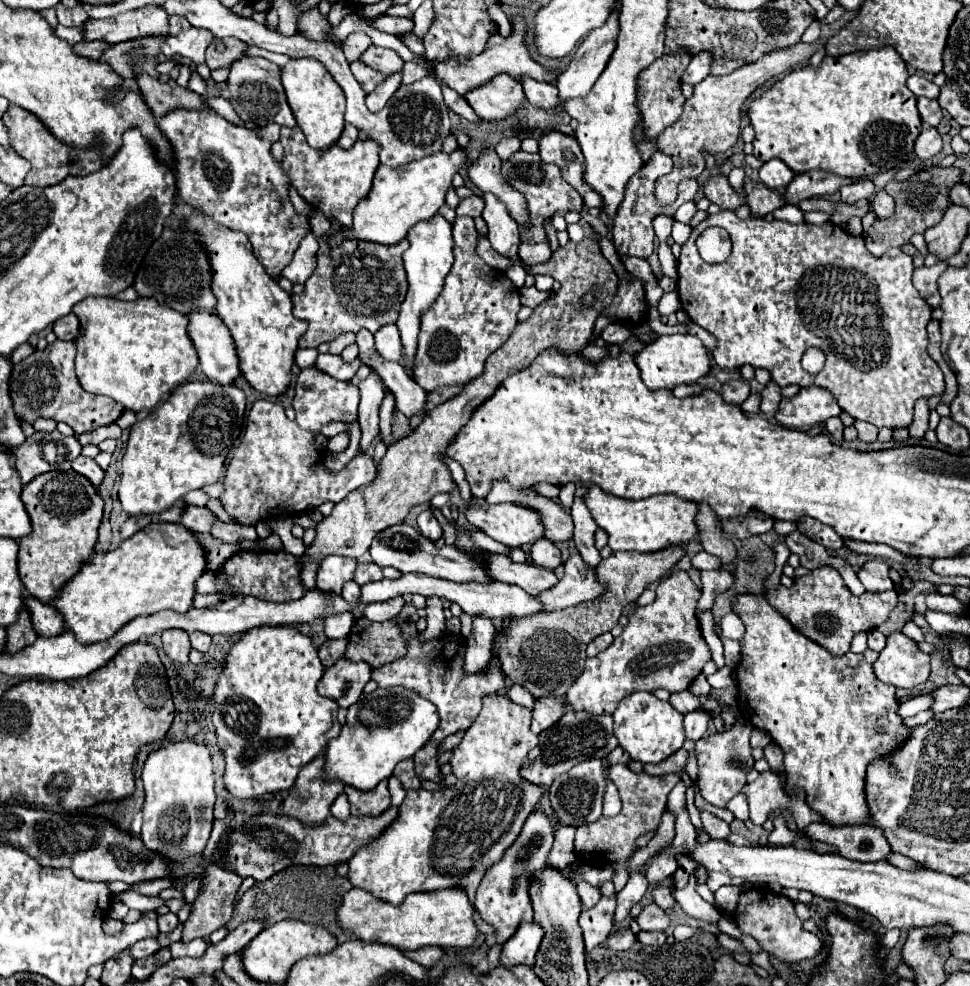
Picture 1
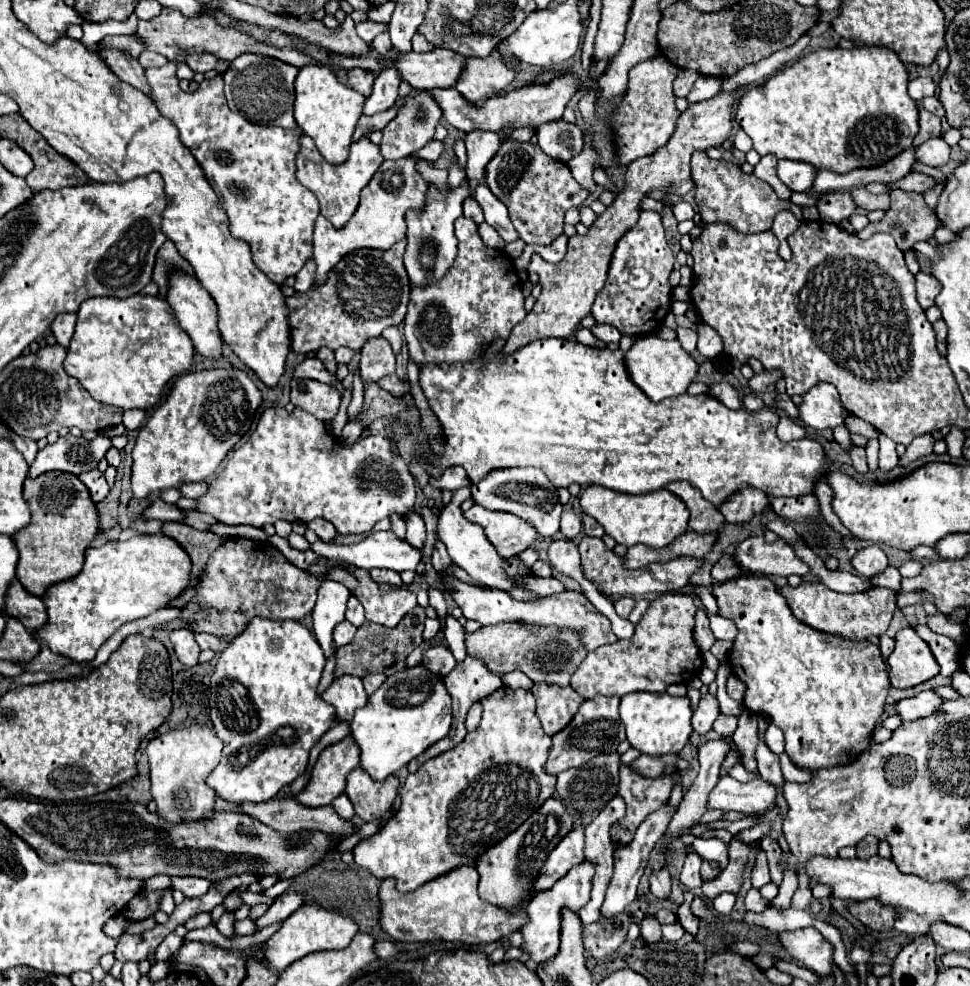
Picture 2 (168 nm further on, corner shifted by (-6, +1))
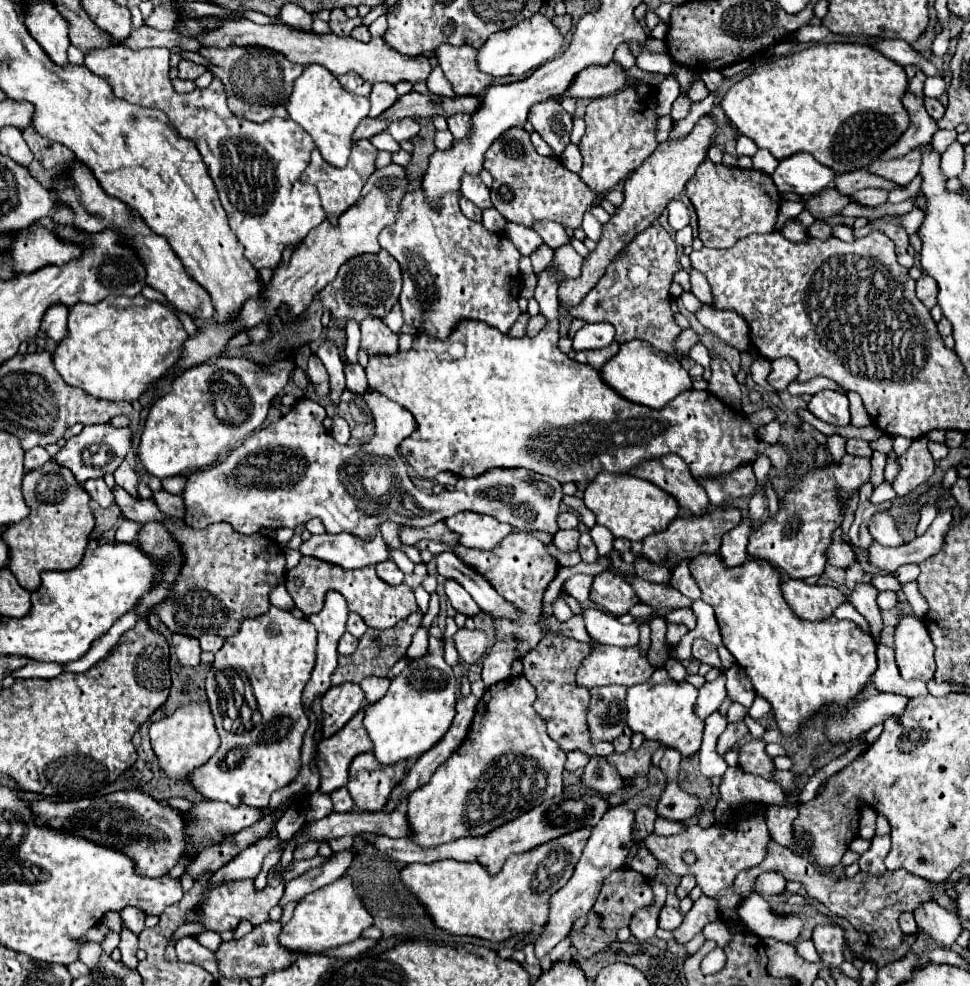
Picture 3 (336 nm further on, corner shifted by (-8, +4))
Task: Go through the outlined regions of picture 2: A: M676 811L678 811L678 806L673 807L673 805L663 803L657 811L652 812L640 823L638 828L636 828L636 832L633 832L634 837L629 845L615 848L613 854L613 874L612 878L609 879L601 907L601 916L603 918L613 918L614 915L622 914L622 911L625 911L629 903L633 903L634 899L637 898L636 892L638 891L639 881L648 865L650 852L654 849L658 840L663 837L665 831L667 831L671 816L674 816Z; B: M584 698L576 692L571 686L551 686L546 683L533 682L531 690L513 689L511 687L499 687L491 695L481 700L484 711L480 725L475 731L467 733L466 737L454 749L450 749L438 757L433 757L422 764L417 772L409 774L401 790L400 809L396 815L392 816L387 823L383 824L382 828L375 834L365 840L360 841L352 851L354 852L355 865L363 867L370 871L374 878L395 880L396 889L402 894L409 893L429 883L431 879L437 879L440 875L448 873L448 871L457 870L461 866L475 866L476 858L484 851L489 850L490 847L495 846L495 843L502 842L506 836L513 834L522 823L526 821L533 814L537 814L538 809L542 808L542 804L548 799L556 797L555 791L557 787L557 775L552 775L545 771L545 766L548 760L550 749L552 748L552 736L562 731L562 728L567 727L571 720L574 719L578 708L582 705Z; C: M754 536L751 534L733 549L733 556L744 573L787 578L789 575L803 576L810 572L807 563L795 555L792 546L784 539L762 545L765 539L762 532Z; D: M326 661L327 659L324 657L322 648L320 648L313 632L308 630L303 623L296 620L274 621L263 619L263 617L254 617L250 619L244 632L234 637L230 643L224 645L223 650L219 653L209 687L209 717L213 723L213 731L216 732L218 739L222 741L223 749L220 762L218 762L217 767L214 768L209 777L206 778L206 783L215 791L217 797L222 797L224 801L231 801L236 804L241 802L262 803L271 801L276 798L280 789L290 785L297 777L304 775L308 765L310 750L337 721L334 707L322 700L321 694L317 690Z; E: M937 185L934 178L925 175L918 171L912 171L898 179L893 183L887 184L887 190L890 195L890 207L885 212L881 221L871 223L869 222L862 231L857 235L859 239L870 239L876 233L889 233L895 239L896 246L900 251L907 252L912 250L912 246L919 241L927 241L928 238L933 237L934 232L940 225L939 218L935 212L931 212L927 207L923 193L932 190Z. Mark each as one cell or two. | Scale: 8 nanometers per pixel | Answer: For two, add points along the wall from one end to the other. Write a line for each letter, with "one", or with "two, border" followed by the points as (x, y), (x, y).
A: one
B: two, border (531, 690), (530, 692), (535, 703), (535, 716), (540, 722), (541, 729), (550, 738)
C: one
D: one
E: two, border (888, 191), (899, 188), (922, 194)

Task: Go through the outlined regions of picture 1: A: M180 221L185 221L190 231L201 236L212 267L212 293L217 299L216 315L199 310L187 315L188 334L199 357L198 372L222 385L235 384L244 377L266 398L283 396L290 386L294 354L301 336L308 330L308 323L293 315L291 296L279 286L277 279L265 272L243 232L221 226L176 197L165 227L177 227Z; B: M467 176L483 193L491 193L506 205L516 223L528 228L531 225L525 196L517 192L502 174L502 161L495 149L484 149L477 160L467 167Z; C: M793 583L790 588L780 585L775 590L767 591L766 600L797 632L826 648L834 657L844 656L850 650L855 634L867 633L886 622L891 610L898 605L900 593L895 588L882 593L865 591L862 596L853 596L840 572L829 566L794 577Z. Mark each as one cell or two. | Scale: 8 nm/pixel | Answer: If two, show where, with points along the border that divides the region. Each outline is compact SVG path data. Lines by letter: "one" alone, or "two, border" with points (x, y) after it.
A: two, border (216, 315), (228, 329), (236, 348), (236, 355), (239, 358), (239, 369), (243, 376)
B: one
C: one

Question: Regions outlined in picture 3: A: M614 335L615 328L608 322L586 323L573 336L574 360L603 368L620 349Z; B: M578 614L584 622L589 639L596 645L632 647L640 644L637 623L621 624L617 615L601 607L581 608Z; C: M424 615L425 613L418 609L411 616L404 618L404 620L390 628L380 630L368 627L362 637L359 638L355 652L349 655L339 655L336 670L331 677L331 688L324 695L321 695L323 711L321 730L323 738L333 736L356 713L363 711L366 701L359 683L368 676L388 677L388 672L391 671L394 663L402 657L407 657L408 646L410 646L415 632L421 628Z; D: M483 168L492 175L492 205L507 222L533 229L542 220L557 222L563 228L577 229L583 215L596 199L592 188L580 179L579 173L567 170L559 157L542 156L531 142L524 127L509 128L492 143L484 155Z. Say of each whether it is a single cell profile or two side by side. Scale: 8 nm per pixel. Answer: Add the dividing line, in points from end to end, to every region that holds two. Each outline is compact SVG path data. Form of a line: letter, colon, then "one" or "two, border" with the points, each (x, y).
A: two, border (614, 342), (612, 341), (608, 345), (595, 349), (576, 351)
B: one
C: two, border (358, 684), (354, 681), (344, 681), (331, 686)
D: one

